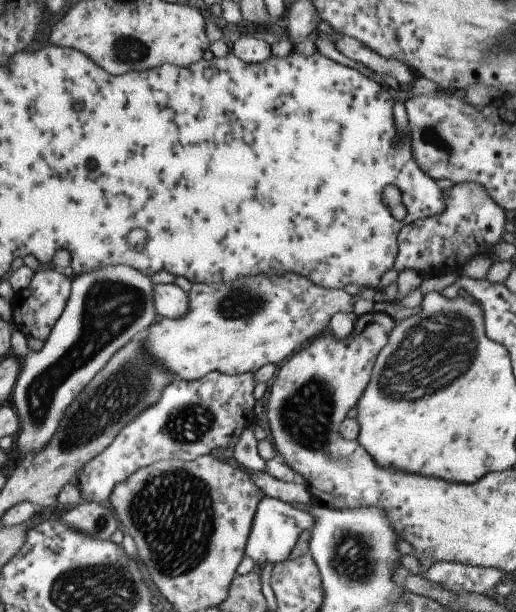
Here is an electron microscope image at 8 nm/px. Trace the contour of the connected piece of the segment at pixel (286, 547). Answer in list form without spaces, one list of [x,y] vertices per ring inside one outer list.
[[[269,496],[261,497],[261,501],[255,507],[255,515],[251,521],[251,527],[244,547],[244,557],[262,567],[264,563],[277,563],[285,561],[290,555],[299,534],[305,529],[311,529],[313,517],[307,511],[301,511],[290,503],[279,501]]]

